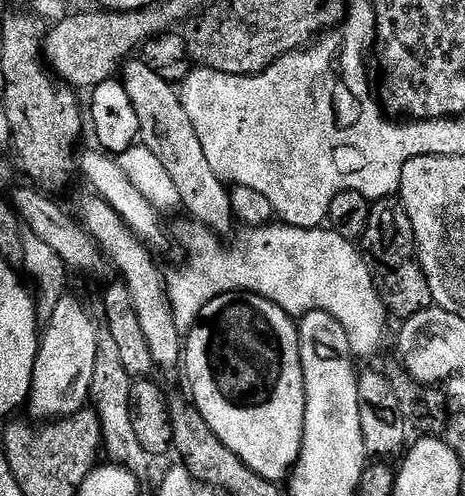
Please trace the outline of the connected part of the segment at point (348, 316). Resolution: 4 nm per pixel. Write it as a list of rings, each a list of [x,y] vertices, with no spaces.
[[[189,222],[178,228],[178,240],[186,251],[186,268],[179,272],[170,272],[166,281],[166,289],[170,295],[172,314],[176,318],[179,329],[189,330],[200,318],[204,306],[212,302],[222,292],[258,292],[264,298],[276,302],[289,316],[301,318],[307,312],[315,312],[317,308],[332,314],[340,326],[348,334],[351,353],[358,356],[374,356],[382,348],[386,340],[386,320],[388,313],[382,305],[380,294],[374,285],[370,268],[366,265],[366,257],[362,255],[359,245],[352,240],[345,240],[329,227],[293,228],[285,222],[271,222],[263,228],[251,228],[246,237],[235,248],[222,244],[223,237],[206,225]]]

